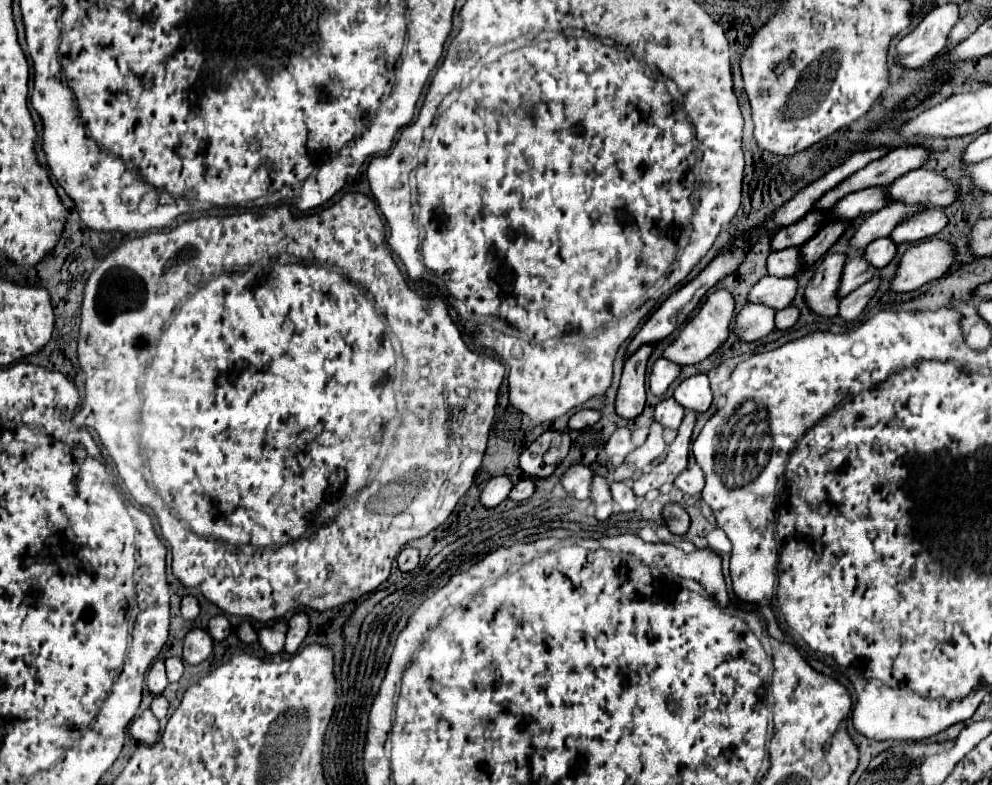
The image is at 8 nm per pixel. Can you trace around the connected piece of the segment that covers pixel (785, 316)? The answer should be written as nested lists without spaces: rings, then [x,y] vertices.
[[[788,306],[788,308],[780,310],[780,312],[776,312],[776,328],[786,330],[786,328],[794,326],[798,316],[800,316],[800,310],[796,306]]]

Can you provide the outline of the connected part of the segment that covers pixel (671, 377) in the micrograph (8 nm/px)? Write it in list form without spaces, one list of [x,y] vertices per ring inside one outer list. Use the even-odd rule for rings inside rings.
[[[666,358],[656,360],[650,376],[650,390],[656,396],[662,396],[670,388],[670,384],[680,376],[680,372],[682,372],[682,366],[676,362],[670,362]]]

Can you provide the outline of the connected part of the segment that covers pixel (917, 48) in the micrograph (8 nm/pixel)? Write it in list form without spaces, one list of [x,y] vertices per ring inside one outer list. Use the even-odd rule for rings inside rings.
[[[948,2],[936,6],[932,12],[924,16],[924,20],[908,32],[896,46],[900,54],[896,62],[906,68],[920,68],[928,60],[932,60],[938,52],[944,50],[948,42],[948,34],[958,20],[958,6]]]

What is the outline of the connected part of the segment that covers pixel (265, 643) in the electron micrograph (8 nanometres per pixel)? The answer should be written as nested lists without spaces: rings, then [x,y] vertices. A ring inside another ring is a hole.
[[[286,620],[282,622],[276,622],[272,626],[264,626],[260,632],[258,632],[258,640],[262,644],[262,648],[268,652],[268,654],[278,654],[282,652],[284,648],[284,640],[286,640],[286,630],[288,630],[288,624]]]

